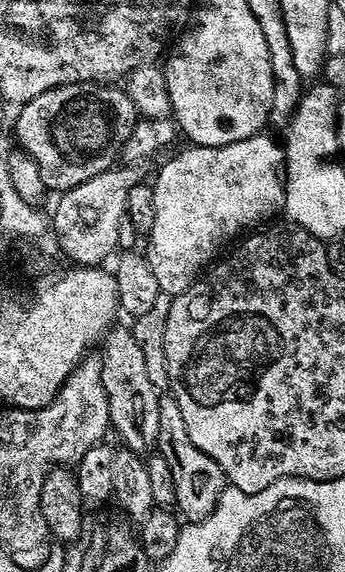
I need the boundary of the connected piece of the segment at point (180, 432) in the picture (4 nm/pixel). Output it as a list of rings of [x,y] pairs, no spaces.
[[[172,394],[162,395],[159,402],[156,451],[167,458],[167,466],[171,466],[171,478],[175,478],[176,511],[189,522],[205,520],[215,510],[221,491],[227,487],[227,481],[219,465],[210,456],[203,454],[203,450],[199,450],[195,442],[191,442],[191,434],[187,434],[187,425],[179,410],[179,402],[175,402]]]

